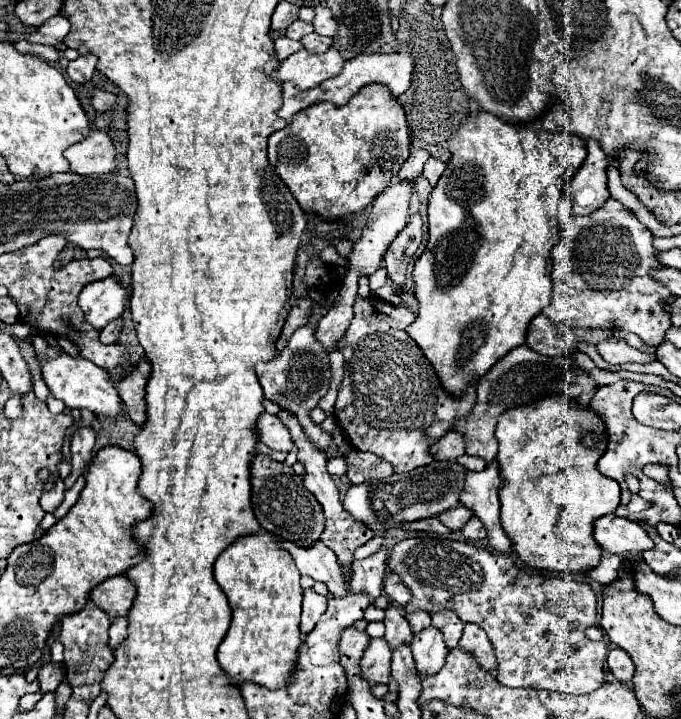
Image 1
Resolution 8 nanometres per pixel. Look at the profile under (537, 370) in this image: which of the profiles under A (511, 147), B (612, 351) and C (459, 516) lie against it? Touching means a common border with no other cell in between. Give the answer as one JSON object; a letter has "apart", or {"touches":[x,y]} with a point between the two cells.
{"A":{"touches":[499,359]},"B":"apart","C":"apart"}

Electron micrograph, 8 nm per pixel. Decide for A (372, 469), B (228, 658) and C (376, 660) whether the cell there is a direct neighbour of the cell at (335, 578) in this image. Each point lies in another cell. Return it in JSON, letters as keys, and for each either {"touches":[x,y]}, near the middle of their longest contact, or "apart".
{"A":"apart","B":{"touches":[291,557]},"C":"apart"}

